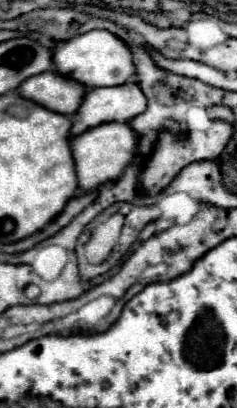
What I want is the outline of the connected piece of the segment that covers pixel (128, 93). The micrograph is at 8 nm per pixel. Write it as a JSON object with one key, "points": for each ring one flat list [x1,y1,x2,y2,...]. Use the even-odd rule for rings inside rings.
{"points":[[136,83,118,87,88,89,82,97,78,111,72,115,70,137,76,137,100,123,124,123,146,109,146,97]]}

